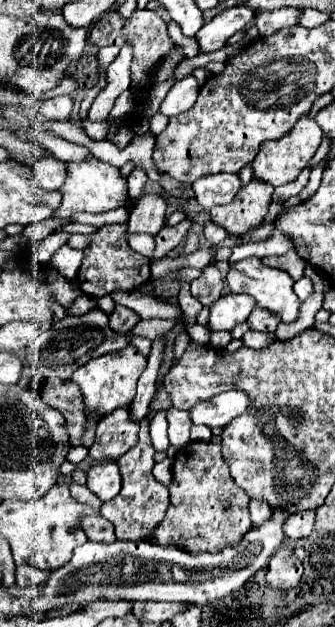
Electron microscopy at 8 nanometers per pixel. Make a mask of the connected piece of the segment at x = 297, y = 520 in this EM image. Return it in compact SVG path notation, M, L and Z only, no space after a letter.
M300 511L296 515L290 517L290 521L286 523L286 537L290 539L300 539L300 537L308 537L312 527L314 527L314 511Z

